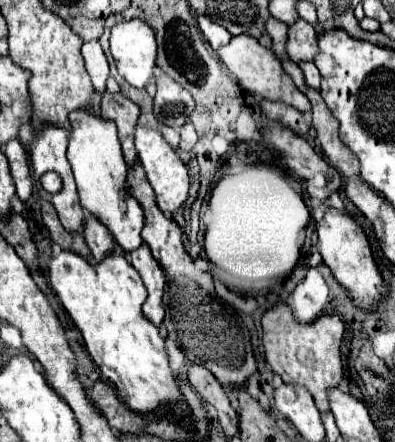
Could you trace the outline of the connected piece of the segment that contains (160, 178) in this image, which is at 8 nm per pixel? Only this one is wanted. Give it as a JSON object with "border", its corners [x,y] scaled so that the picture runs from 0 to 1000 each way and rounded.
{"border":[[[362,285],[342,290],[342,339],[347,339],[357,376],[367,380],[372,407],[392,430],[397,466],[413,480],[443,480],[453,466],[468,462],[468,452],[478,443],[478,385],[473,385],[473,376],[463,371],[453,348],[418,321],[408,299],[382,294],[382,290],[362,290]]]}

